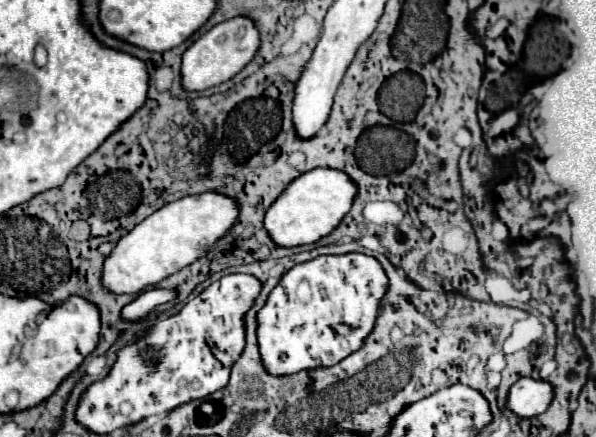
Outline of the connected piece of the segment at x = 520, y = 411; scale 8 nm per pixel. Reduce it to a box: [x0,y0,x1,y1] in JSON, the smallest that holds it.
[506,378,552,418]

